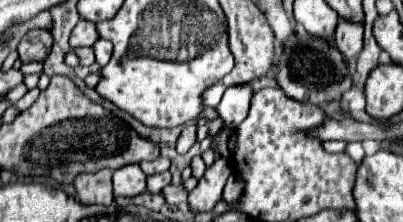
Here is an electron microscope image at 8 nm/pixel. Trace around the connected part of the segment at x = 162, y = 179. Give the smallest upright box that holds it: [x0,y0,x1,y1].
[147,172,171,194]

